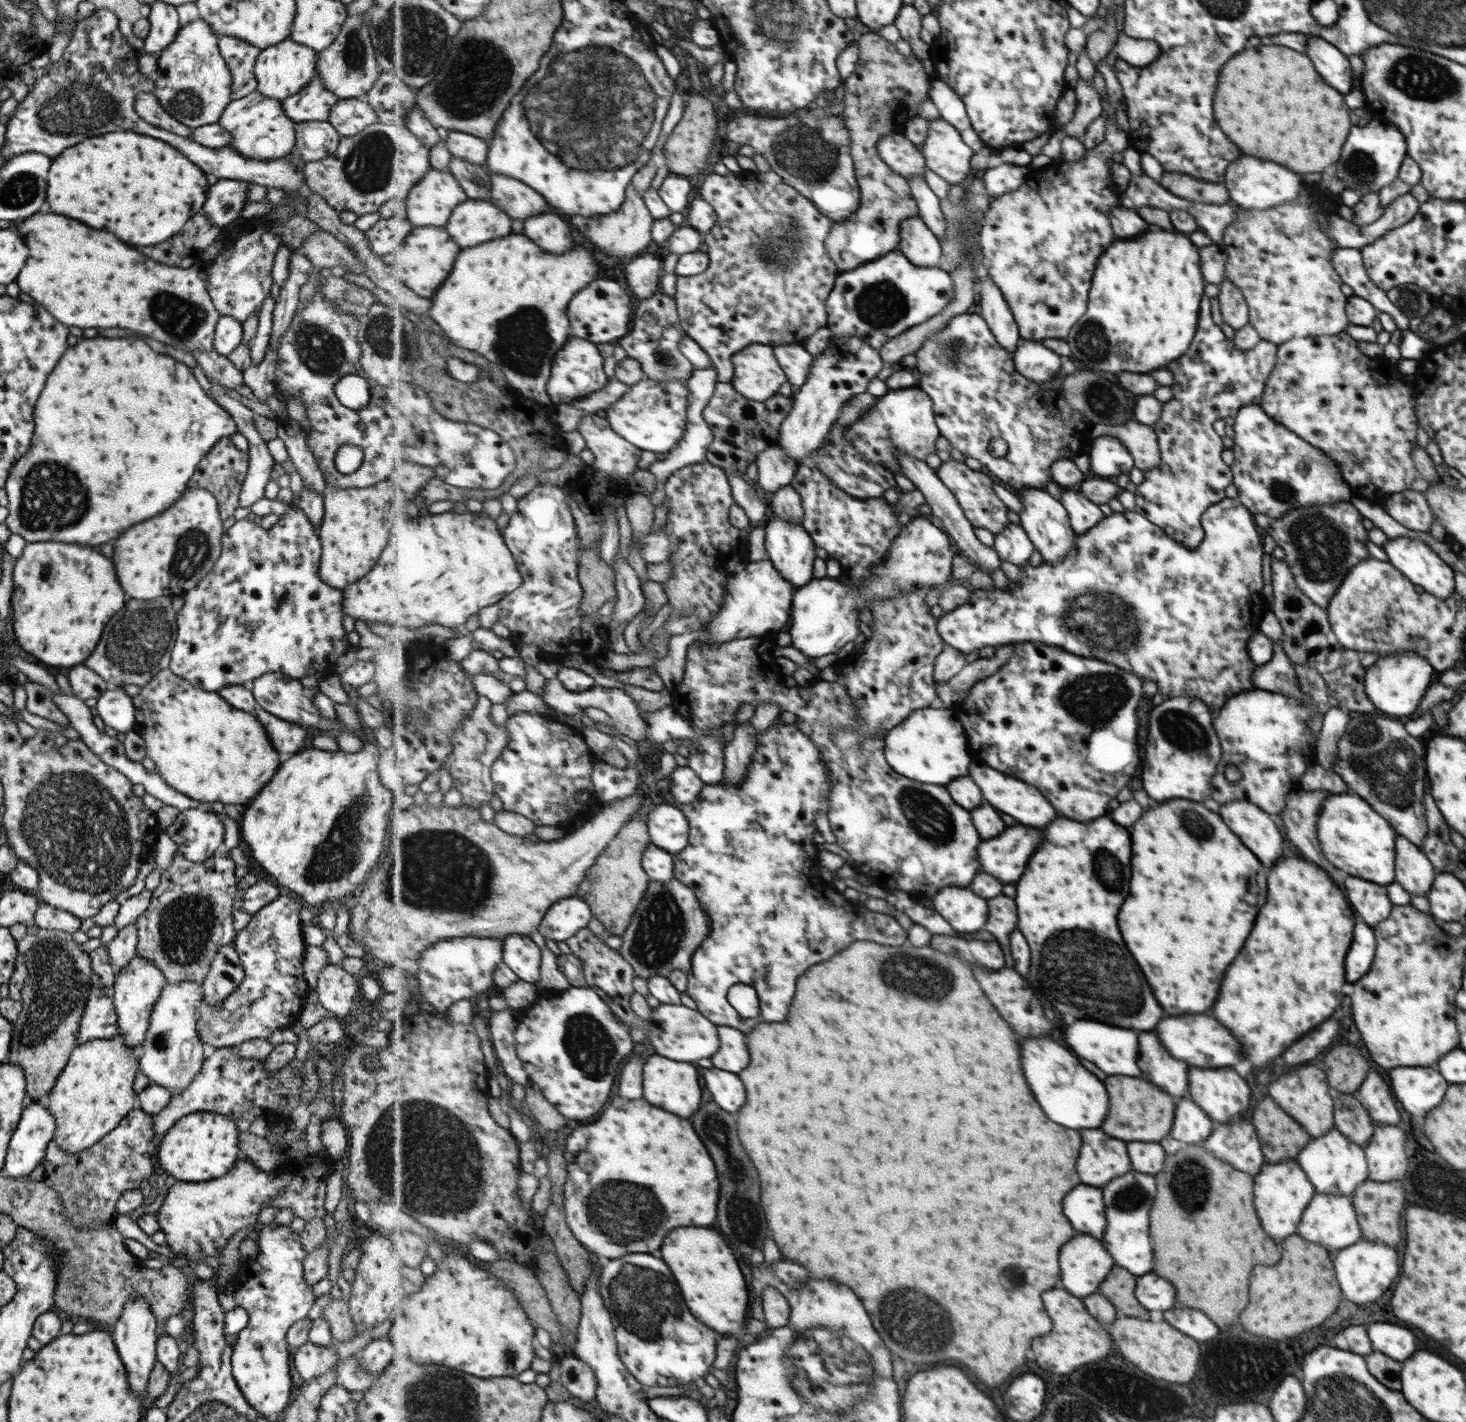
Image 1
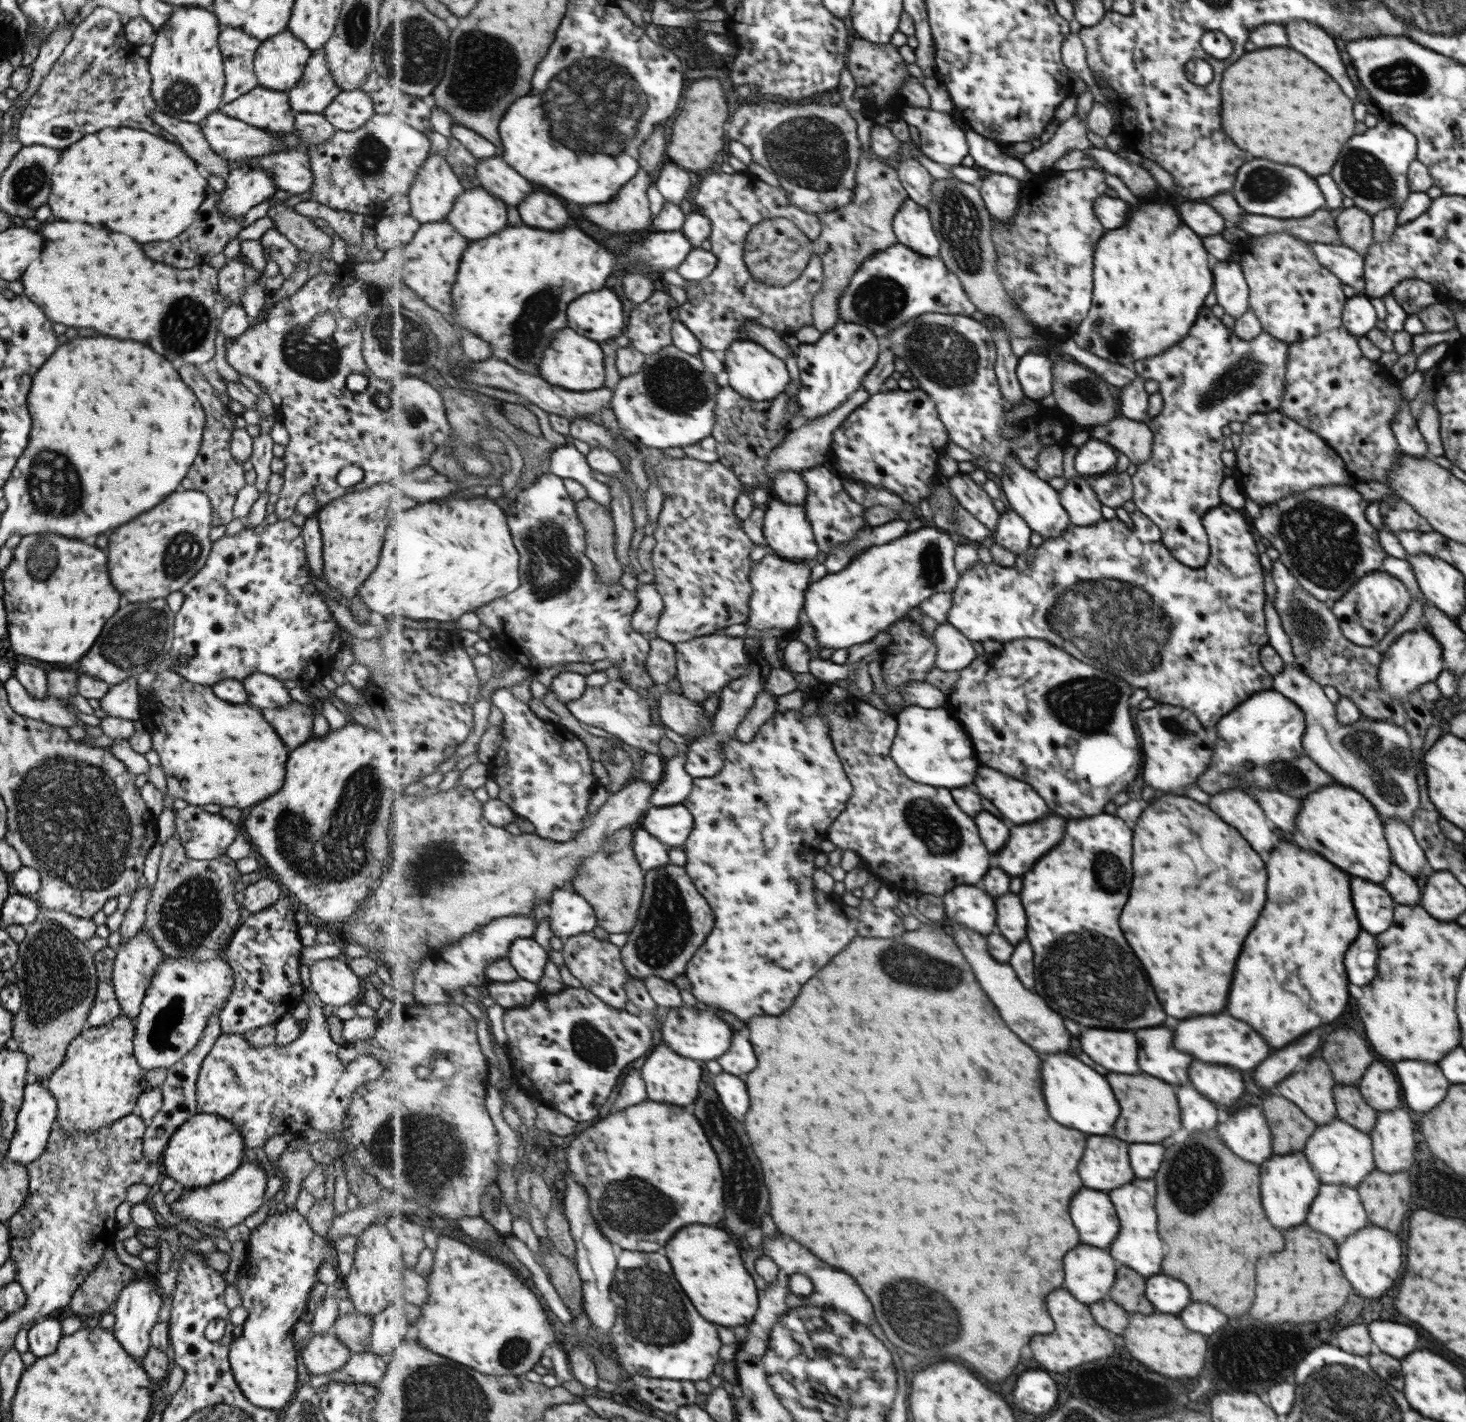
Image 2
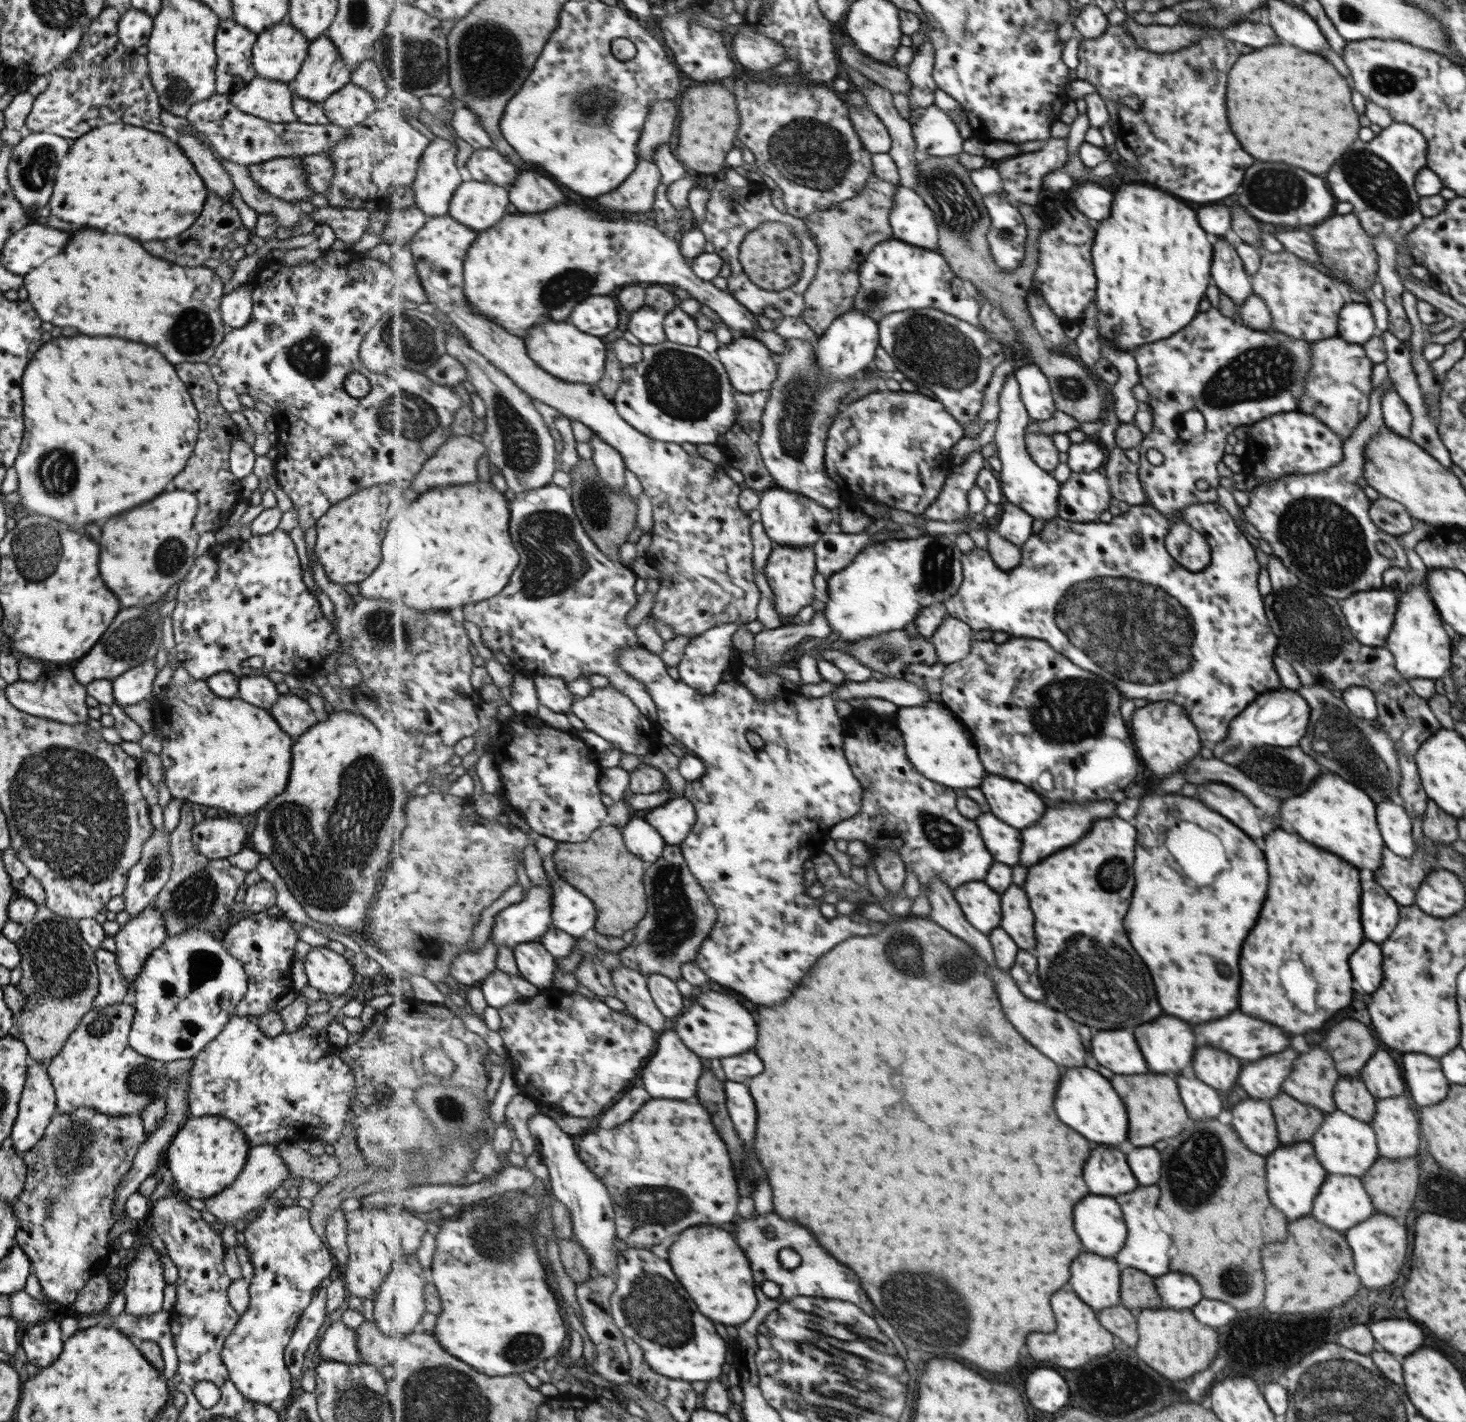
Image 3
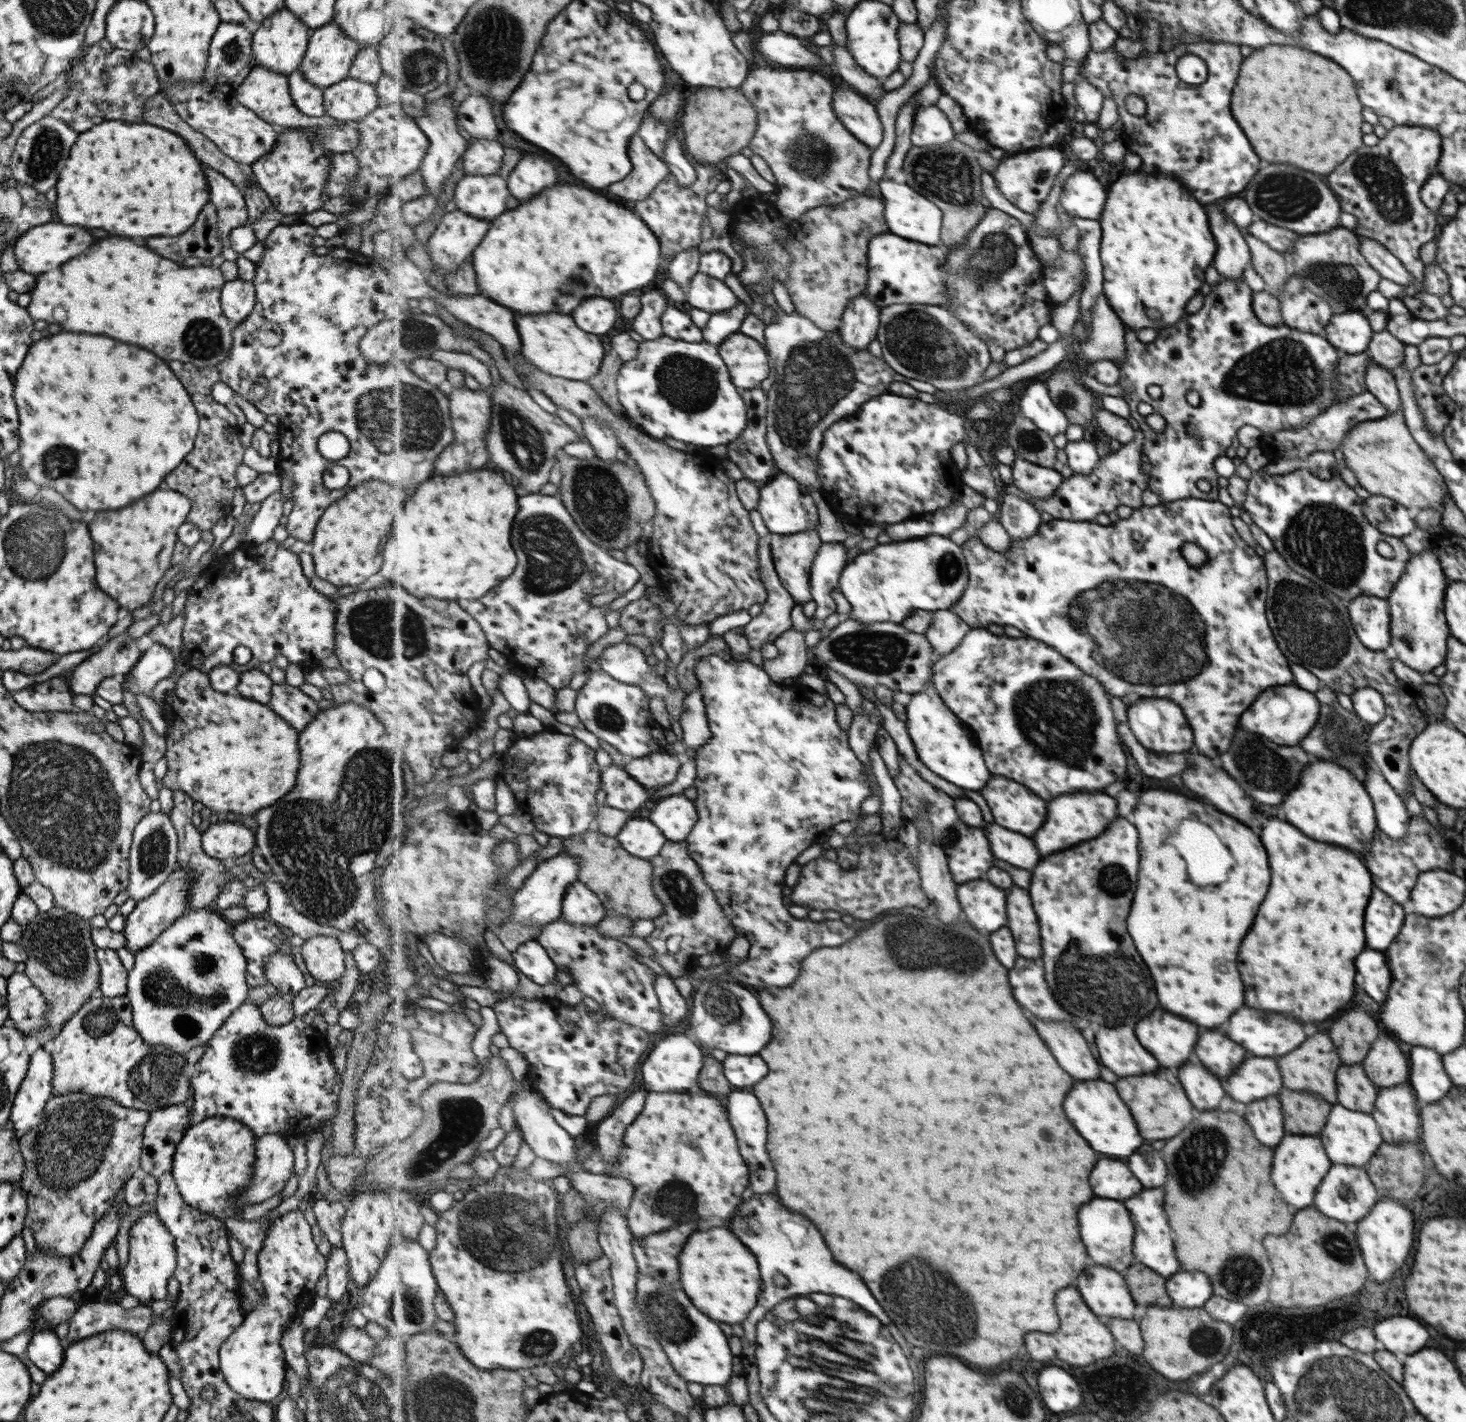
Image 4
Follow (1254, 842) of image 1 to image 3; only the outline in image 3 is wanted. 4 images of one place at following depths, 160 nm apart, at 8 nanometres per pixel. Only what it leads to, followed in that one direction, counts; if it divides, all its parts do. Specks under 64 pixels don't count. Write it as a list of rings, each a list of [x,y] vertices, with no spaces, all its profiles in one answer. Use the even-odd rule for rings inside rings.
[[[1207,782],[1197,786],[1197,798],[1201,798],[1205,806],[1209,806],[1211,810],[1217,810],[1217,814],[1223,814],[1226,819],[1229,818],[1229,822],[1245,830],[1249,838],[1255,840],[1263,836],[1261,820],[1255,814],[1255,805],[1251,804],[1242,792],[1237,792],[1223,784]]]

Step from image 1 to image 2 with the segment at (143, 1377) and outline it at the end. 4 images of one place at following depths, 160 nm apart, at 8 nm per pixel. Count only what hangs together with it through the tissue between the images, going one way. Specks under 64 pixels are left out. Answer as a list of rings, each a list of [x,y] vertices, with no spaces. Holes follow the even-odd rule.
[[[149,1270],[144,1274],[139,1275],[135,1282],[127,1284],[121,1289],[117,1296],[115,1308],[113,1308],[113,1316],[115,1317],[114,1325],[111,1327],[111,1334],[116,1342],[125,1350],[129,1356],[133,1356],[137,1362],[141,1362],[145,1351],[149,1349],[149,1332],[153,1325],[157,1322],[157,1315],[161,1306],[162,1300],[157,1294],[157,1289],[153,1286],[153,1273]]]

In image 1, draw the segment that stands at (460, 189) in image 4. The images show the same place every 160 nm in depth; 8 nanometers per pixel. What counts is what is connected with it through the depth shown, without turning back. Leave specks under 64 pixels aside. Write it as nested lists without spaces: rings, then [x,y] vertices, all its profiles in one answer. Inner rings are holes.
[[[469,198],[456,206],[446,227],[462,248],[468,249],[497,236],[508,237],[513,233],[511,220],[495,202]]]

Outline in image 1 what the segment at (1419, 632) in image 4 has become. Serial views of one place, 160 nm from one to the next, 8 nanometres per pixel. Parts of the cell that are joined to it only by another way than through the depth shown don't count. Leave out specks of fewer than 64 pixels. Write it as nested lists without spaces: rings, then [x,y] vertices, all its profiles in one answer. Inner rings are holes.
[[[1416,652],[1391,653],[1383,655],[1365,670],[1364,691],[1368,699],[1380,712],[1391,716],[1411,717],[1411,712],[1417,708],[1419,700],[1422,700],[1423,692],[1433,676],[1431,663],[1428,659],[1421,658]]]

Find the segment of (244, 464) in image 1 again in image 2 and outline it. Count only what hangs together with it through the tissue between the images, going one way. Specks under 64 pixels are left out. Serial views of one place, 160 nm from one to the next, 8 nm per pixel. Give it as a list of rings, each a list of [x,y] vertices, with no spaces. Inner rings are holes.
[[[176,363],[177,373],[181,381],[185,383],[200,402],[204,410],[205,424],[202,430],[202,438],[199,451],[193,459],[192,465],[187,469],[185,478],[180,480],[180,490],[199,490],[210,502],[211,526],[225,525],[232,519],[232,504],[237,491],[245,487],[245,479],[241,464],[237,464],[230,454],[230,434],[234,429],[229,419],[230,411],[223,406],[214,389],[203,379],[199,368],[194,365]]]

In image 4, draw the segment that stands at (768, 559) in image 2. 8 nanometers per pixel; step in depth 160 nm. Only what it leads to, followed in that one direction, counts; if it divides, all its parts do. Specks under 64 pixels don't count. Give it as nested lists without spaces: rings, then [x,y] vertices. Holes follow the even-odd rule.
[[[816,530],[794,535],[771,533],[774,564],[783,586],[798,604],[814,600],[812,595],[812,566],[822,545]]]

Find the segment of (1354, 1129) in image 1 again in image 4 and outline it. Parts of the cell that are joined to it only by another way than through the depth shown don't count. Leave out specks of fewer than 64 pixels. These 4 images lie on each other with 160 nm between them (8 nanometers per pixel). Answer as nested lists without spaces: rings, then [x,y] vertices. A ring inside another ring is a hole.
[[[1359,1064],[1341,1066],[1337,1070],[1337,1102],[1349,1110],[1371,1113],[1375,1088]]]

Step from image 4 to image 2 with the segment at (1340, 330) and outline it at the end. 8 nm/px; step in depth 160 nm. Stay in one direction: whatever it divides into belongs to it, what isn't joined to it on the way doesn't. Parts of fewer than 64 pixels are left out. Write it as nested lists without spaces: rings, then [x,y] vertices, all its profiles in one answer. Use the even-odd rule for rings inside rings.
[[[1354,294],[1345,302],[1342,328],[1353,337],[1364,337],[1370,333],[1376,321],[1375,311],[1367,296]]]

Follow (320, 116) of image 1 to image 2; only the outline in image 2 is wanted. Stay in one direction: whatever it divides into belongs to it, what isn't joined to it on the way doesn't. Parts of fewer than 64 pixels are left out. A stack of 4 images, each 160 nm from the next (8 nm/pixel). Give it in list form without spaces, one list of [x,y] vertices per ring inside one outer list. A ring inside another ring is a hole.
[[[323,48],[311,51],[301,76],[286,93],[289,108],[294,113],[322,113],[323,109],[339,94],[329,72]]]

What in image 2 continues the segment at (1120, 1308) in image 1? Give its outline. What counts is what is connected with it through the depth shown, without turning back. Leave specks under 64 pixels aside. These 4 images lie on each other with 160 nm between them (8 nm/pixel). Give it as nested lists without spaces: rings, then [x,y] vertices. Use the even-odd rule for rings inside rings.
[[[1121,1265],[1121,1269],[1117,1269],[1116,1282],[1111,1288],[1113,1292],[1110,1292],[1107,1298],[1118,1304],[1125,1312],[1151,1314],[1153,1305],[1143,1294],[1143,1284],[1146,1283],[1147,1280],[1143,1280],[1137,1272]]]

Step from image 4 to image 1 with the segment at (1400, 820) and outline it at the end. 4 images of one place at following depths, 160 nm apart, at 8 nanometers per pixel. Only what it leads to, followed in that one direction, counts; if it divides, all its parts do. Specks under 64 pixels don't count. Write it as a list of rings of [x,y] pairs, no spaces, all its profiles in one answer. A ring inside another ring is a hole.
[[[1404,836],[1396,841],[1396,881],[1408,891],[1410,898],[1425,896],[1432,888],[1431,882],[1435,882],[1429,860]]]

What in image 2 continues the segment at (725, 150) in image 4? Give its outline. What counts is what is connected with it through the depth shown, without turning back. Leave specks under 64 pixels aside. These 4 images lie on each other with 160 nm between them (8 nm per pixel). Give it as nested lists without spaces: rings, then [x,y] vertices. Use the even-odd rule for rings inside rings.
[[[707,78],[695,81],[685,92],[684,106],[683,112],[672,125],[670,143],[666,150],[667,159],[686,170],[695,170],[704,175],[707,168],[714,170],[713,164],[718,162],[717,156],[725,148],[725,124],[729,120],[729,104],[721,82]]]

